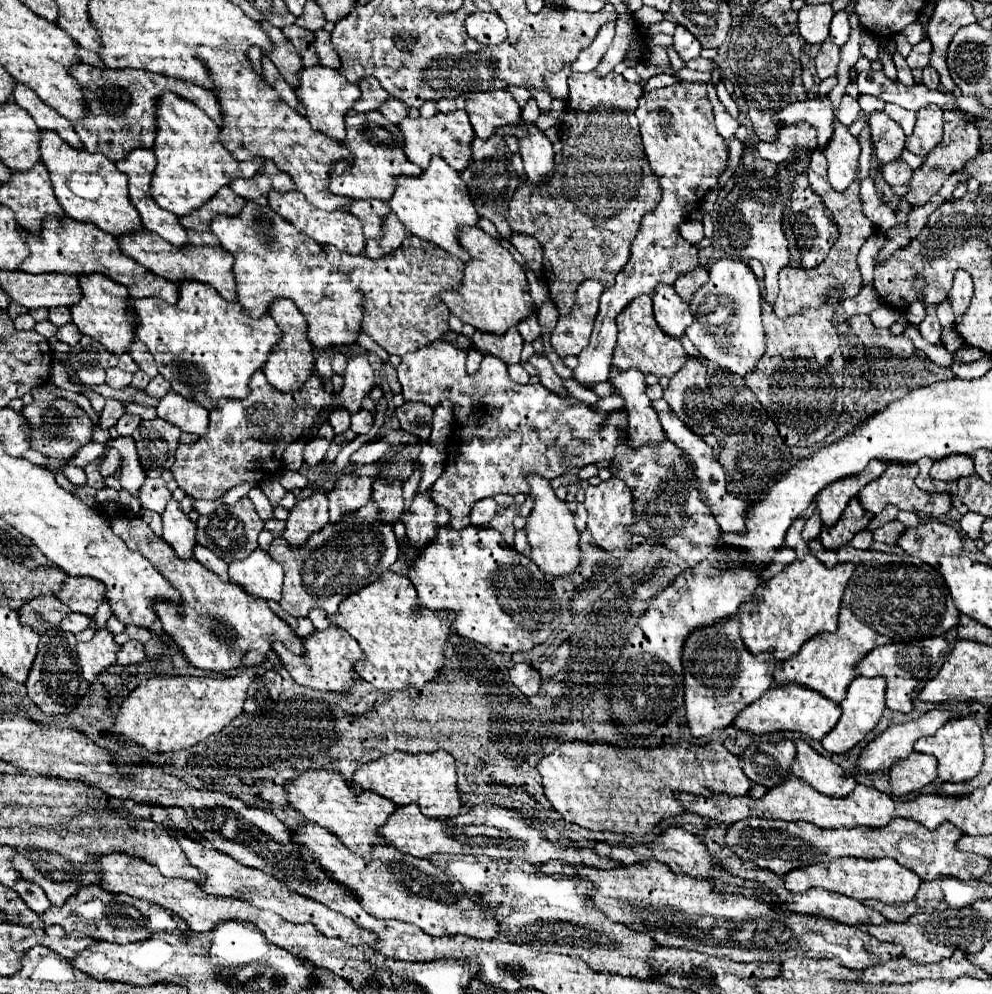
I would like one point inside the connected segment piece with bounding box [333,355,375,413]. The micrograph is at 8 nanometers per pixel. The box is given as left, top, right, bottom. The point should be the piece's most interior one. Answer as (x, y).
(359, 381)

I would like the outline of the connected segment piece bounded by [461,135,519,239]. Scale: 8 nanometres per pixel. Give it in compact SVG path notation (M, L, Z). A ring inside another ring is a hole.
M493 135L489 139L475 139L471 143L471 151L473 151L473 163L461 173L461 179L467 183L469 187L469 193L473 197L473 203L475 203L475 209L479 211L479 215L483 219L489 219L497 231L509 239L511 237L511 227L507 223L507 207L509 207L509 201L513 197L513 193L517 191L519 187L519 179L517 179L517 173L511 165L511 151L509 147L505 145L505 139L499 137L499 135Z

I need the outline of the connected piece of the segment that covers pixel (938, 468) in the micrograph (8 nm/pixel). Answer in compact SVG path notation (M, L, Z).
M947 457L941 459L937 463L933 463L931 467L931 477L939 479L939 481L957 481L961 477L969 477L973 475L973 459L971 457Z

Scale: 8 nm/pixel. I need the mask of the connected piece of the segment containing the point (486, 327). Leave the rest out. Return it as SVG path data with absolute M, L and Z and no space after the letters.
M461 227L459 239L471 255L471 261L465 265L463 285L441 293L441 301L455 317L483 333L505 333L537 313L537 307L529 295L529 283L523 267L499 243L499 239L487 235L479 227Z

